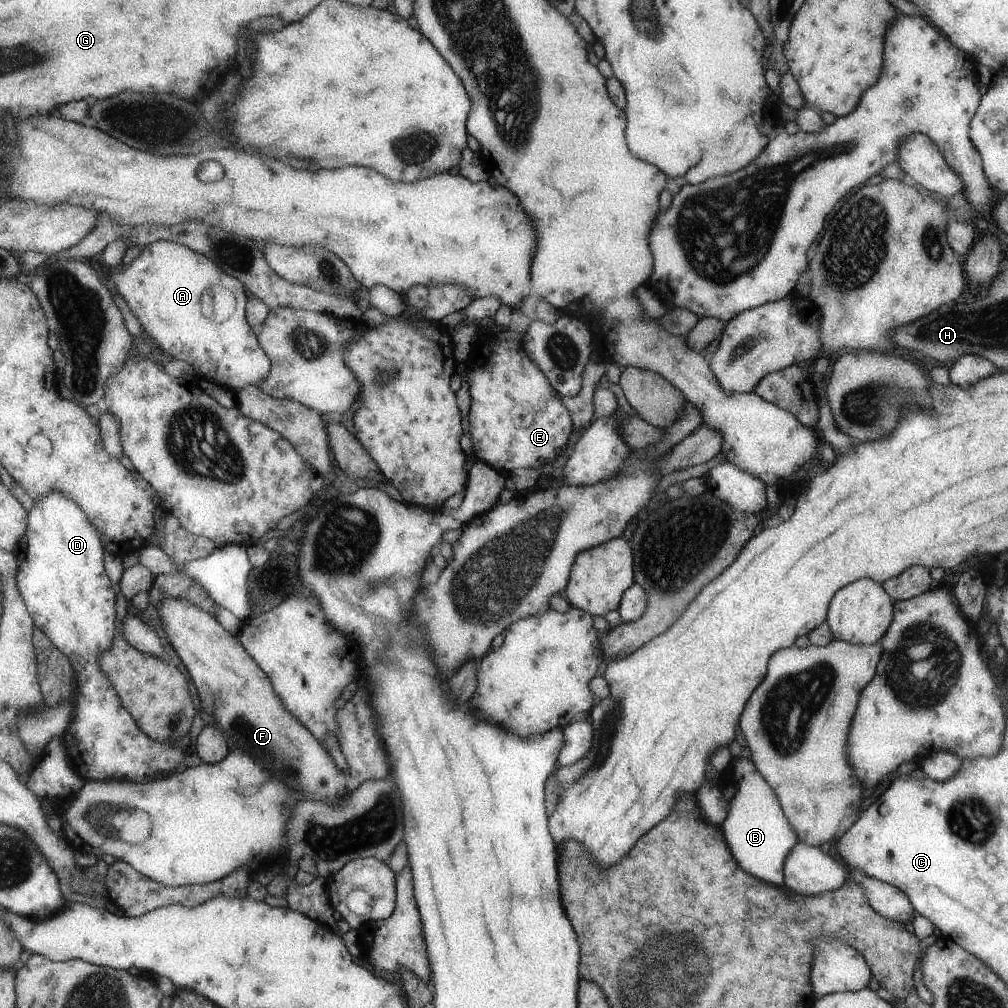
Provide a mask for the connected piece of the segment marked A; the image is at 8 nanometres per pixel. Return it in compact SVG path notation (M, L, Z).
M159 239L146 244L129 264L111 269L109 276L110 284L122 296L142 330L153 338L167 359L183 360L194 370L201 370L199 378L202 376L234 392L245 386L257 387L269 374L271 361L257 344L256 333L249 326L247 317L243 316L247 300L243 283L217 268L207 256L201 256L181 244Z

